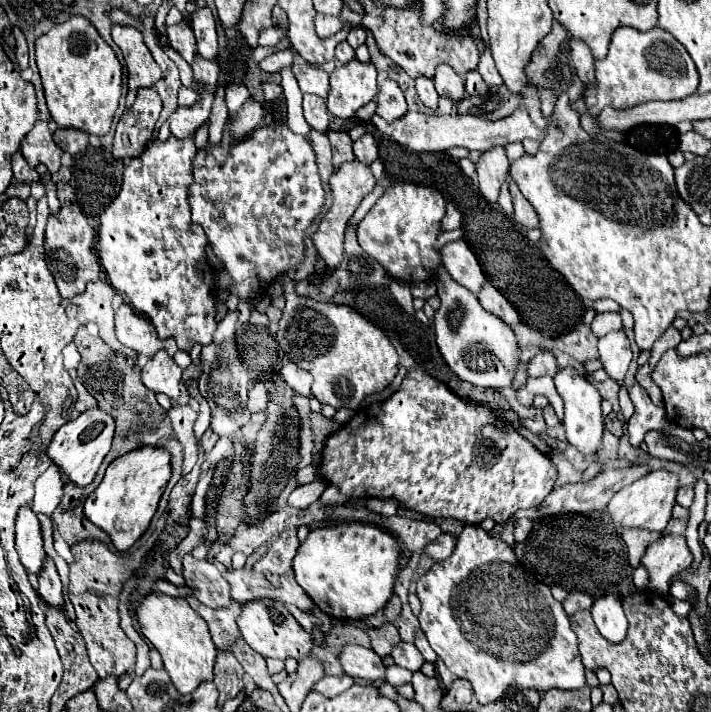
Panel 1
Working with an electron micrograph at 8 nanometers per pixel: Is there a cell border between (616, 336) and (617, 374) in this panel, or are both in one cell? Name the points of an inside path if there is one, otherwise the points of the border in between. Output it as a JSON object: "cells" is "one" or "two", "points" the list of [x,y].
{"cells":"one","points":[[613,355]]}

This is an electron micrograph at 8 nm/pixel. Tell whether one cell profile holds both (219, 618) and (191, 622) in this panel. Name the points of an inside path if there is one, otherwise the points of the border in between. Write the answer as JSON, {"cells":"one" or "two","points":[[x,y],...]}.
{"cells":"two","points":[[186,599],[191,609],[193,609],[195,613],[198,613],[207,622],[209,633],[211,634],[213,643],[217,646],[218,650]]}

